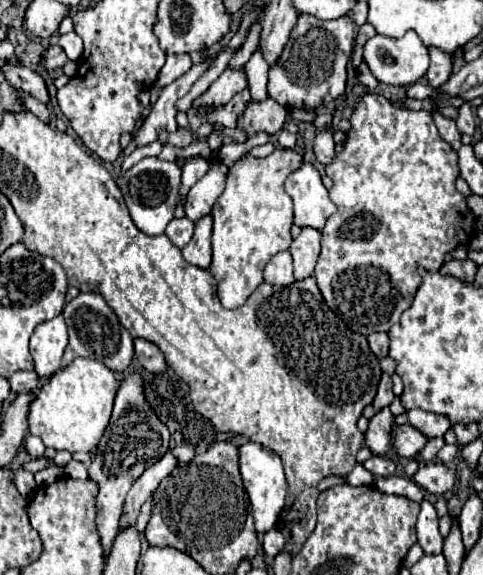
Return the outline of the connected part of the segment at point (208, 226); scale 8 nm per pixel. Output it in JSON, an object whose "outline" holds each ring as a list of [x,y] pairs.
{"outline":[[[206,214],[204,218],[198,218],[196,222],[196,230],[192,240],[182,248],[184,260],[200,266],[200,268],[208,268],[210,260],[212,260],[212,248],[210,248],[210,236],[212,236],[212,216]]]}

